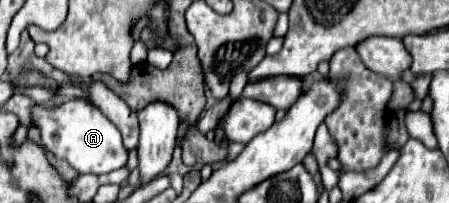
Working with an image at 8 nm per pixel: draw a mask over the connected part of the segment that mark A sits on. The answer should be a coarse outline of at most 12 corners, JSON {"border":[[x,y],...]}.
{"border":[[91,103],[31,107],[43,147],[79,175],[127,163],[119,129]]}

